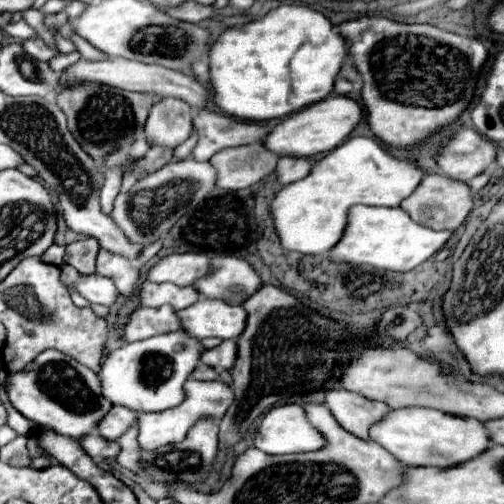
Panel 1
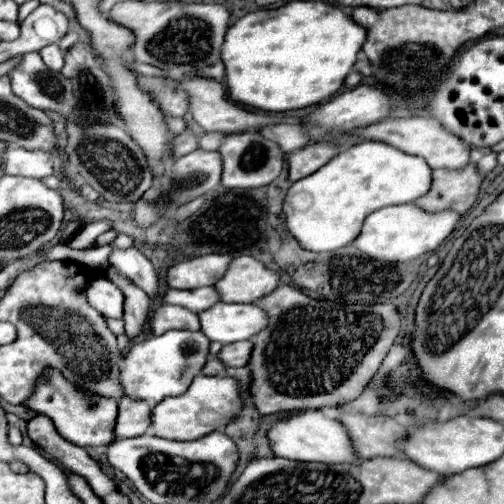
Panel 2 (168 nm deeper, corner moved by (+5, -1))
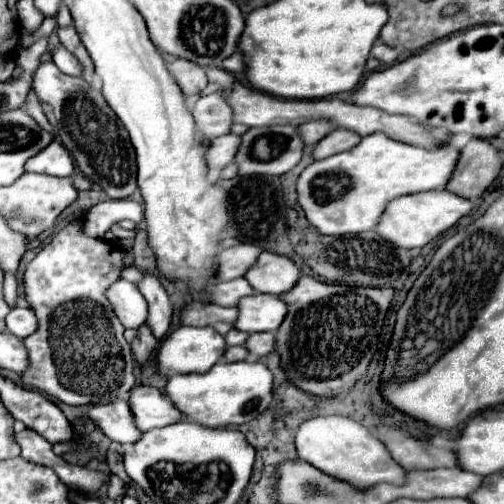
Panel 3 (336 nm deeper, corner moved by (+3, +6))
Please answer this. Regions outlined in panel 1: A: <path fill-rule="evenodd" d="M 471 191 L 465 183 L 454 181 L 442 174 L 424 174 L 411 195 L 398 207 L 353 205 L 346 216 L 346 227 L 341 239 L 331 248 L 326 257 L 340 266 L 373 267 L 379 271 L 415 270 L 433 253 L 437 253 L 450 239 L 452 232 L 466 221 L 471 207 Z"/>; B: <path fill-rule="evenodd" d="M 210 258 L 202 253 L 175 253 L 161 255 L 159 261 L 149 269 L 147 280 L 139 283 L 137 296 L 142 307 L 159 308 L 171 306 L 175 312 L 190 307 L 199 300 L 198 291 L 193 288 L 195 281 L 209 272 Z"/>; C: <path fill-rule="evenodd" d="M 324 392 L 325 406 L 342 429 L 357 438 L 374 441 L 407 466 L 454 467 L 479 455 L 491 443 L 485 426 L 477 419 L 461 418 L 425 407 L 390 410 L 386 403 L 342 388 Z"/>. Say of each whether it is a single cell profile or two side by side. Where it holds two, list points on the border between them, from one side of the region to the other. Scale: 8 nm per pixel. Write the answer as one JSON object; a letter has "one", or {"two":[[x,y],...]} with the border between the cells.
{"A":{"two":[[400,205],[400,208],[415,222],[435,230],[446,229],[452,231]]},"B":{"two":[[147,280],[153,282],[168,281],[181,286],[192,286]]},"C":{"two":[[390,410],[368,429],[368,439]]}}

